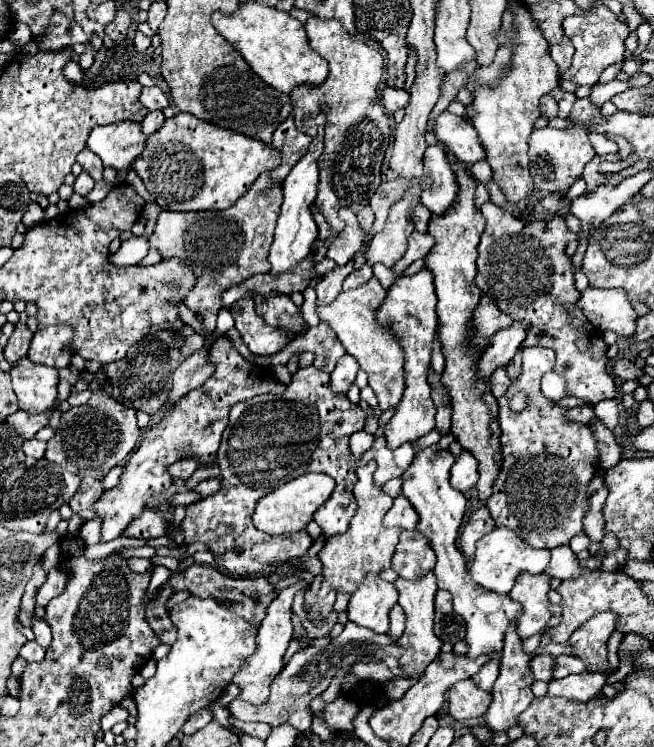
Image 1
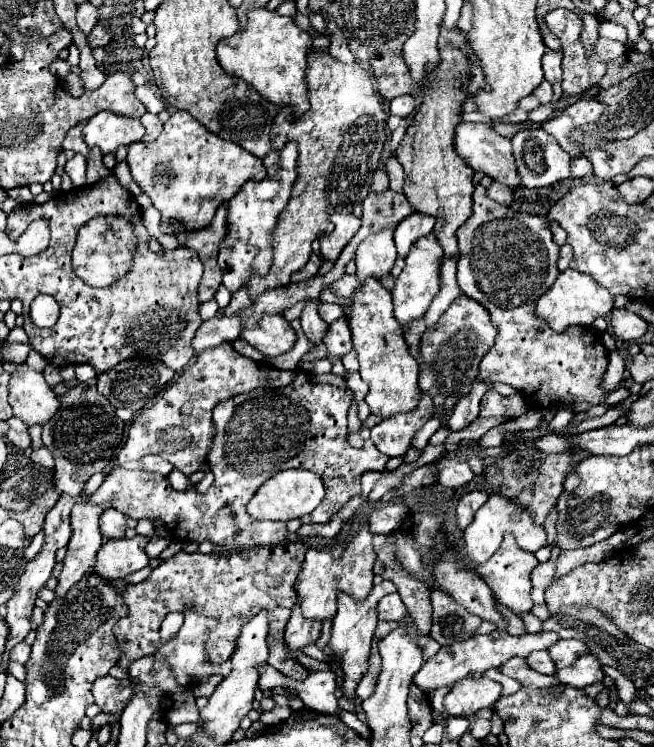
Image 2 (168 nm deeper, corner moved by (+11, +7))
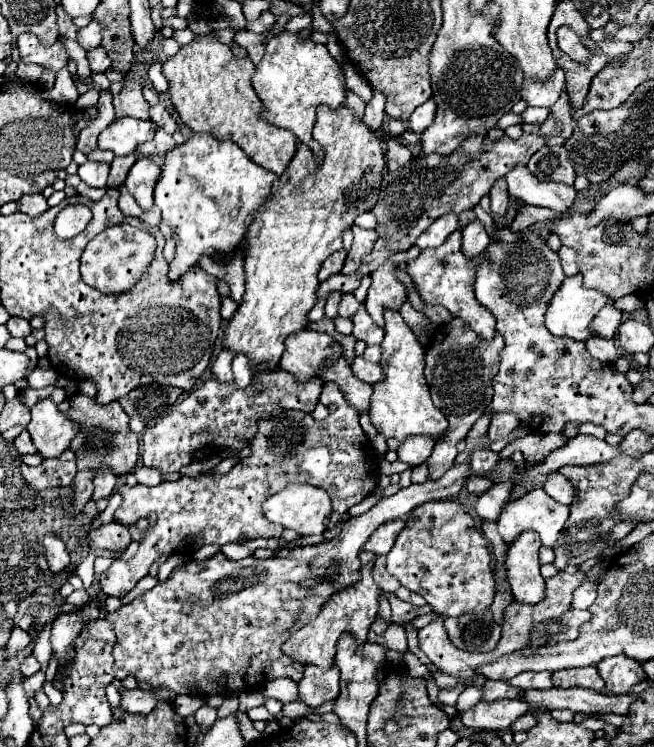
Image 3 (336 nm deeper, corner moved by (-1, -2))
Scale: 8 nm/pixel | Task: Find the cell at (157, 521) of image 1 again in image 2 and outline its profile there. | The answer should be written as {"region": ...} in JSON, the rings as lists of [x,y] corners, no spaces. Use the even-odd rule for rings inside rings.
{"region":[[[108,508],[102,516],[100,516],[100,528],[102,528],[102,534],[106,538],[124,538],[126,530],[128,530],[128,524],[126,524],[126,514],[114,510],[114,508]]]}

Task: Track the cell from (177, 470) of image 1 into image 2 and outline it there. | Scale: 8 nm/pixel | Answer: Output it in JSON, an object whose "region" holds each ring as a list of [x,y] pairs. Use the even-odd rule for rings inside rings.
{"region":[[[146,456],[144,460],[142,460],[142,466],[144,466],[144,470],[148,470],[148,472],[158,472],[158,474],[162,474],[162,476],[168,476],[172,470],[174,470],[174,466],[172,464],[168,464],[164,458],[160,458],[160,456]]]}

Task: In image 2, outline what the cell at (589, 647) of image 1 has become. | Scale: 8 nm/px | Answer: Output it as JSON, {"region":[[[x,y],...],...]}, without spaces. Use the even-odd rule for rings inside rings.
{"region":[[[558,640],[548,648],[556,668],[566,668],[572,666],[580,656],[588,654],[588,646],[580,640]]]}

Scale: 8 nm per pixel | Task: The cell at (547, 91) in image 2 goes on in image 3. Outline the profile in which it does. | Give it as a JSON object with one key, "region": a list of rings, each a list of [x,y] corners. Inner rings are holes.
{"region":[[[554,67],[550,77],[540,83],[538,79],[526,79],[524,81],[524,97],[528,105],[532,107],[552,107],[560,93],[564,91],[564,71],[560,67]]]}

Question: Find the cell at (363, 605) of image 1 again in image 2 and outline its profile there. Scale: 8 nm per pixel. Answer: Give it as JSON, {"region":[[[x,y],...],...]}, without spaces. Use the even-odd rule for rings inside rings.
{"region":[[[382,580],[378,586],[372,588],[372,592],[364,598],[364,600],[356,600],[346,592],[338,592],[338,612],[334,616],[334,624],[332,624],[332,638],[328,642],[328,646],[342,656],[342,670],[346,674],[342,690],[348,698],[354,696],[354,690],[362,678],[362,674],[368,670],[368,654],[372,648],[372,638],[378,626],[378,614],[376,614],[376,606],[380,602],[382,596],[396,592],[396,586],[388,580]]]}

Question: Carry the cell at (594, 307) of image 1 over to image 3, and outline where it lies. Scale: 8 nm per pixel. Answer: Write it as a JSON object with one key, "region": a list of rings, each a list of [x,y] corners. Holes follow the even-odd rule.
{"region":[[[580,273],[576,275],[570,275],[562,281],[560,289],[554,293],[548,309],[546,309],[546,329],[556,335],[556,337],[570,337],[570,339],[576,339],[576,341],[586,341],[592,337],[592,331],[588,329],[588,323],[594,319],[594,315],[602,309],[602,305],[608,301],[608,297],[600,291],[594,291],[594,289],[584,289],[582,285],[582,277]]]}

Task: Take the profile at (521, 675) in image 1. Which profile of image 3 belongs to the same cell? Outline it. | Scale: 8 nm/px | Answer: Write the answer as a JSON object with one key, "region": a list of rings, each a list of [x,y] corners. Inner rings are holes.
{"region":[[[432,501],[416,507],[406,521],[396,545],[386,555],[386,569],[402,587],[422,595],[442,617],[482,613],[494,601],[496,581],[490,565],[486,537],[460,503]]]}

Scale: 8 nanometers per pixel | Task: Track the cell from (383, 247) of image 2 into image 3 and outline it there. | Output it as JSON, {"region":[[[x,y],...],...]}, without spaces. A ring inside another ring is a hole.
{"region":[[[386,261],[372,273],[372,285],[366,297],[368,313],[380,327],[384,327],[384,309],[398,311],[406,301],[406,289],[394,275],[394,267],[394,263]]]}

